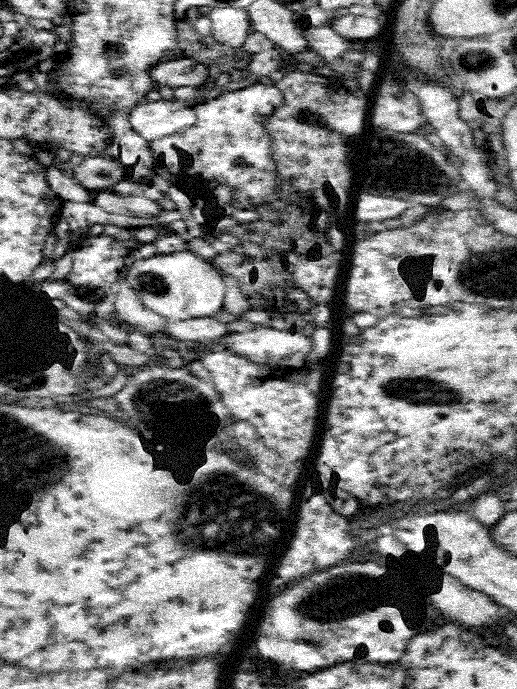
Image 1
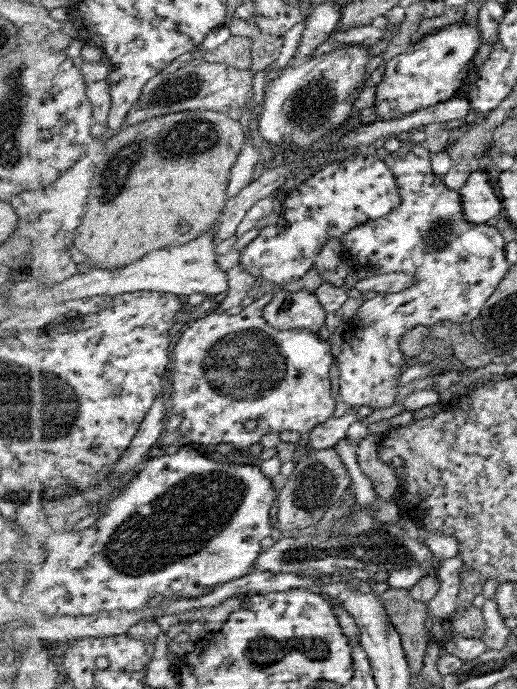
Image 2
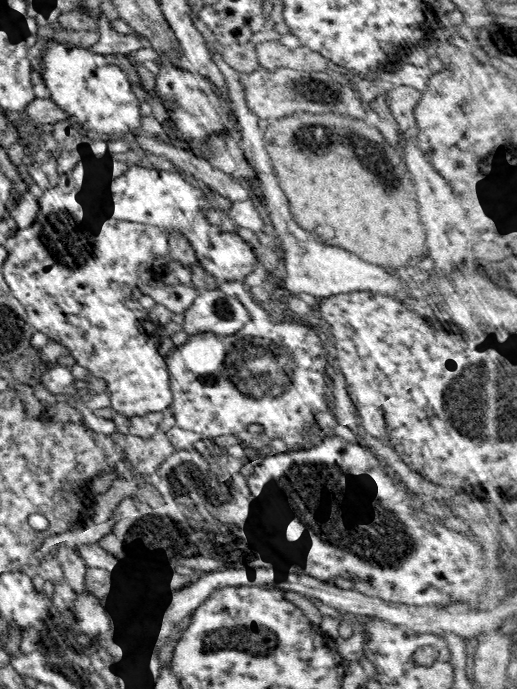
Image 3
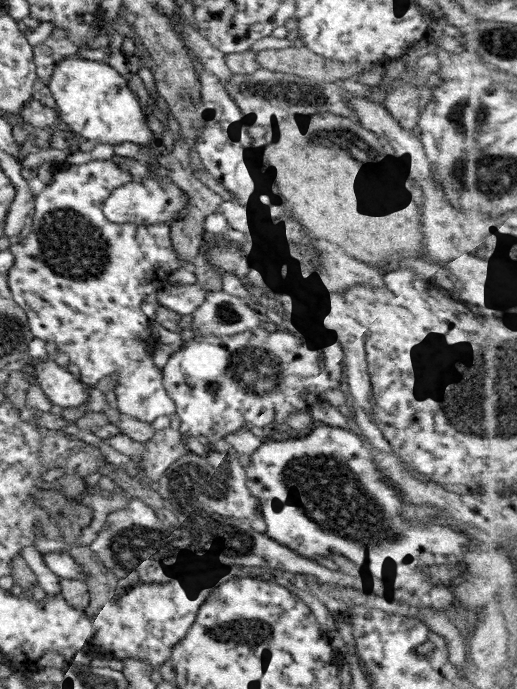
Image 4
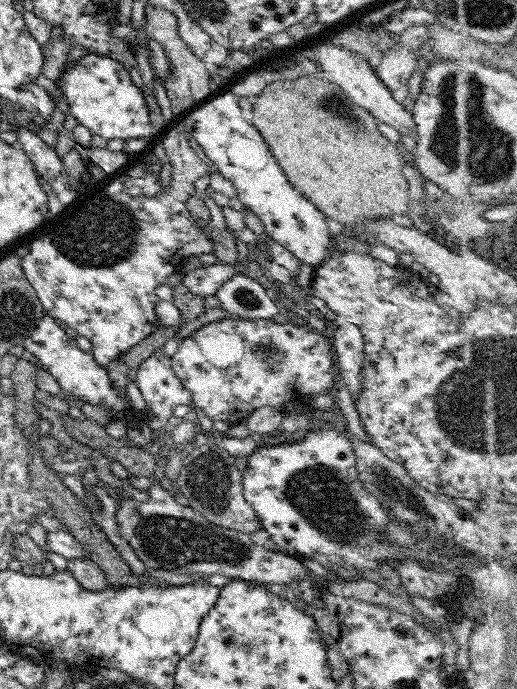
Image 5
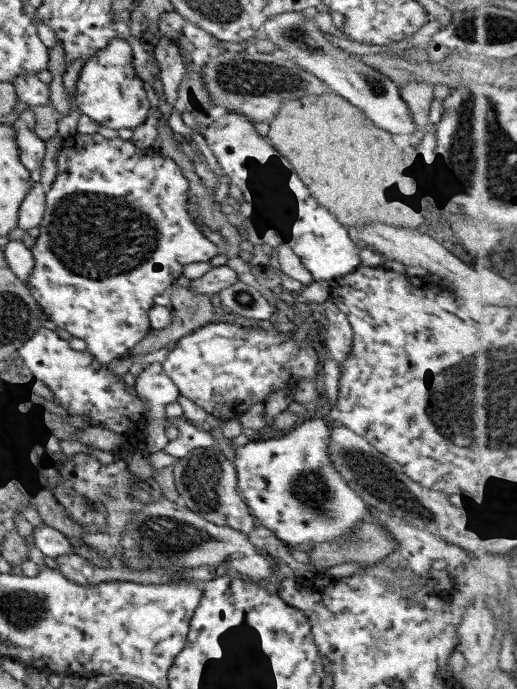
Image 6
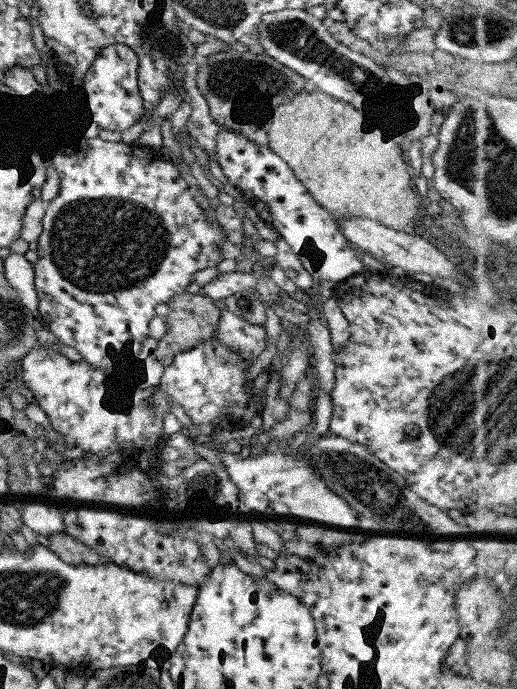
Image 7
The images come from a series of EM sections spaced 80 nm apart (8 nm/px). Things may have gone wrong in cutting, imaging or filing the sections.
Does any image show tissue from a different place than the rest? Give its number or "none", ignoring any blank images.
1

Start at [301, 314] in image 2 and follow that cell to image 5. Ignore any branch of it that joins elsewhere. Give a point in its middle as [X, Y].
[241, 297]

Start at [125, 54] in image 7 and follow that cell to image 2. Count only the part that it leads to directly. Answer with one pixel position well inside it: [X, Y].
[434, 69]

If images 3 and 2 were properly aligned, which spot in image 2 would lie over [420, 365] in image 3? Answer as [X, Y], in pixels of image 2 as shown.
[85, 360]

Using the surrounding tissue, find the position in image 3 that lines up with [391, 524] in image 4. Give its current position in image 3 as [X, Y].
[392, 529]

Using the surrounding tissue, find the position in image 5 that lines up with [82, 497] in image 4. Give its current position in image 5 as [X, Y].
[98, 484]

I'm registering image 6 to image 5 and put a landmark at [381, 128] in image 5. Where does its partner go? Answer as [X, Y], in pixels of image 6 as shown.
[400, 146]

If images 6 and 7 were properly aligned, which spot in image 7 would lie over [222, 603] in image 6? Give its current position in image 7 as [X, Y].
[223, 591]

